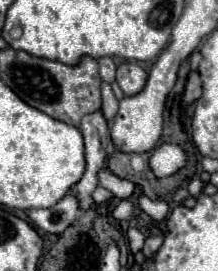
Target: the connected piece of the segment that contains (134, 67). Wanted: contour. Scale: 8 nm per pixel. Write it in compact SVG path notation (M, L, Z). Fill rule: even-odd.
M127 61L117 69L117 83L119 83L121 91L127 97L131 97L131 95L137 95L145 87L147 73L137 63Z

